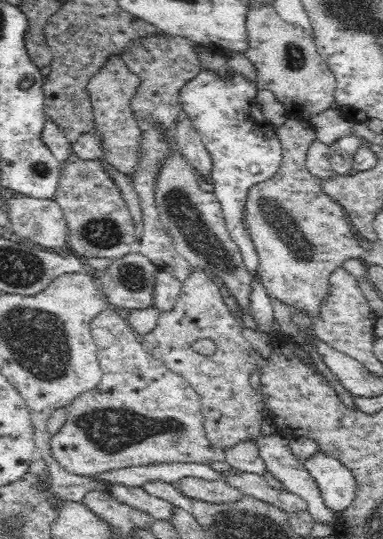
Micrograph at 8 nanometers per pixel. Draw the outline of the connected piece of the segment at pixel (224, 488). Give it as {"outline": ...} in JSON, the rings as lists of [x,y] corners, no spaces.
{"outline":[[[197,477],[180,479],[177,487],[182,494],[195,501],[211,503],[236,503],[241,502],[245,495],[227,482],[206,481]]]}

